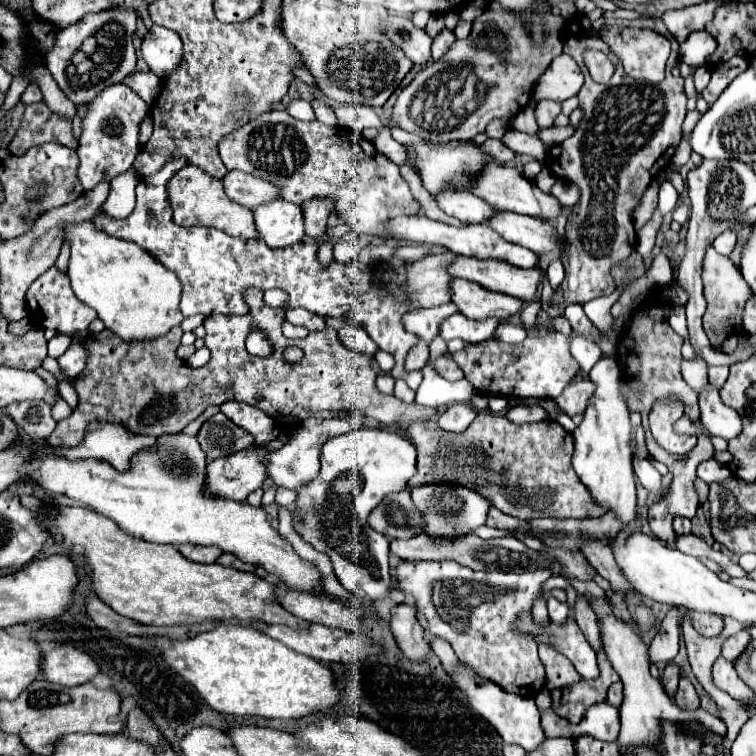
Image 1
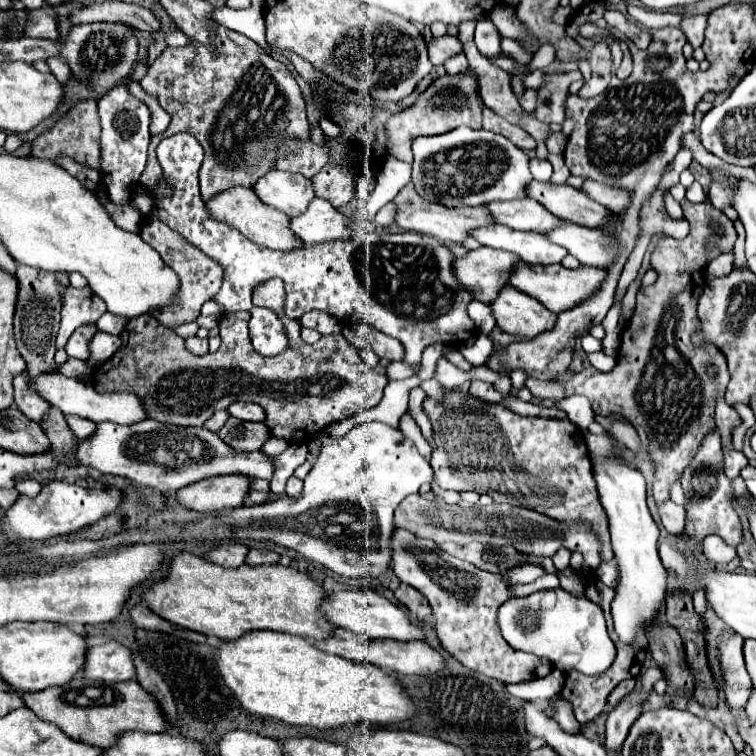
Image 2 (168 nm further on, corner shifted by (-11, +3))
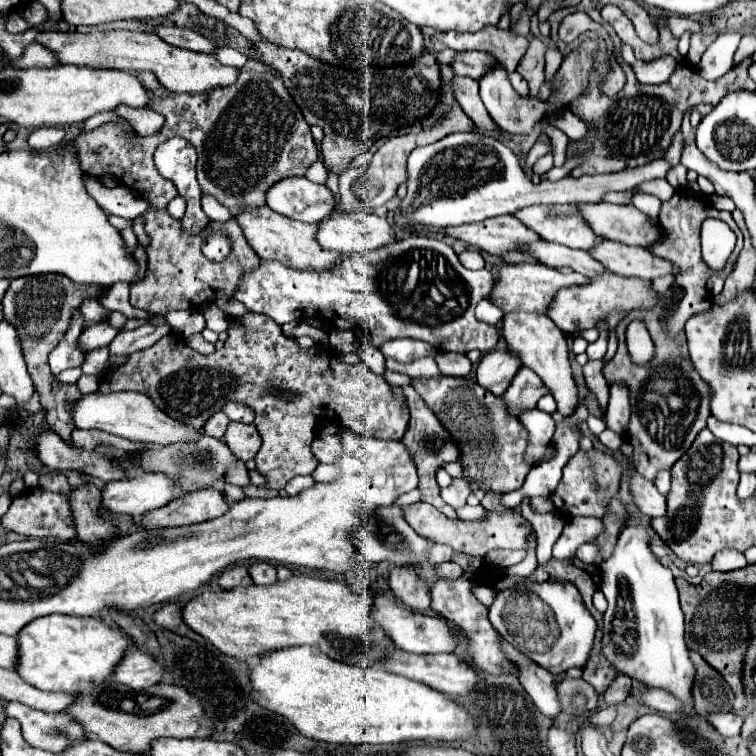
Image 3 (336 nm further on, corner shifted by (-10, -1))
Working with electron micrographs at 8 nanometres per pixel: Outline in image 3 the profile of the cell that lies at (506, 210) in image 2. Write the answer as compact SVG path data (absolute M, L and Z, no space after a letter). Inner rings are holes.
M576 203L566 205L530 205L514 213L526 227L534 229L542 239L562 243L574 249L590 251L602 237L582 219Z

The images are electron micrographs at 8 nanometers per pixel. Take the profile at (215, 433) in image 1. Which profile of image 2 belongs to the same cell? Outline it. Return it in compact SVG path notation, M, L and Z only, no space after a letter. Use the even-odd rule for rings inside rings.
M229 417L217 435L235 451L257 451L269 439L269 429L265 423L249 423Z

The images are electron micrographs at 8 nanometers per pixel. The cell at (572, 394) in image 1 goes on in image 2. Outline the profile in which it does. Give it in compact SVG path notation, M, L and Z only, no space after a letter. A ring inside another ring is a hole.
M687 199L681 201L685 219L691 225L691 231L685 239L669 239L663 237L657 243L657 249L651 253L651 265L659 273L657 281L651 287L641 287L637 293L637 307L625 329L621 331L621 349L617 357L617 365L609 373L601 373L595 367L587 367L581 373L573 375L567 381L539 381L529 377L525 385L537 399L553 399L561 401L571 395L585 395L591 401L591 407L597 415L607 415L607 413L621 413L627 421L633 425L641 425L647 431L649 437L649 451L651 451L651 461L655 463L655 481L653 481L653 497L655 503L665 503L669 499L669 487L673 481L679 481L687 465L695 459L699 453L703 439L717 429L715 425L715 397L725 391L729 383L729 371L727 371L727 361L723 353L711 345L703 343L699 347L693 345L691 337L701 331L701 323L697 319L697 299L703 291L703 263L705 263L705 240L715 243L721 254L733 249L733 243L737 239L734 223L731 223L721 211L715 211L711 203L689 203ZM713 223L720 223L723 235L715 237L715 231L711 229ZM705 363L713 363L717 367L717 379L709 379L705 373Z

